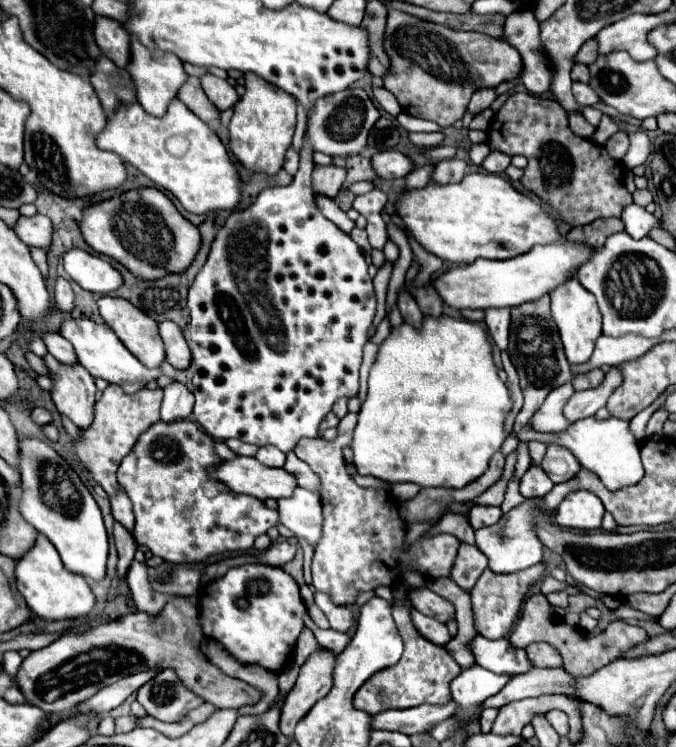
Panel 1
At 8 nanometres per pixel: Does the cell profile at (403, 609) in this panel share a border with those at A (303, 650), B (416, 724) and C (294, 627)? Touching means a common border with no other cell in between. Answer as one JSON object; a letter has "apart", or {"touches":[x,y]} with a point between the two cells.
{"A":"apart","B":{"touches":[411,706]},"C":"apart"}

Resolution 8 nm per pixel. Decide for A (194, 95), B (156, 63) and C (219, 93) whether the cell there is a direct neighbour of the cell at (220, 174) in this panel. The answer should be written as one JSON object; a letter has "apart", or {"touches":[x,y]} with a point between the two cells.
{"A":{"touches":[195,113]},"B":{"touches":[152,114]},"C":"apart"}

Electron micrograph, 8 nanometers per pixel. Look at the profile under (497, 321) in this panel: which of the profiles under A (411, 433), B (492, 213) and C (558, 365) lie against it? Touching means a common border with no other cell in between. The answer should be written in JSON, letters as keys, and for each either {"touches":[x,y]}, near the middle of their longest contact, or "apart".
{"A":{"touches":[487,333]},"B":"apart","C":{"touches":[508,328]}}

